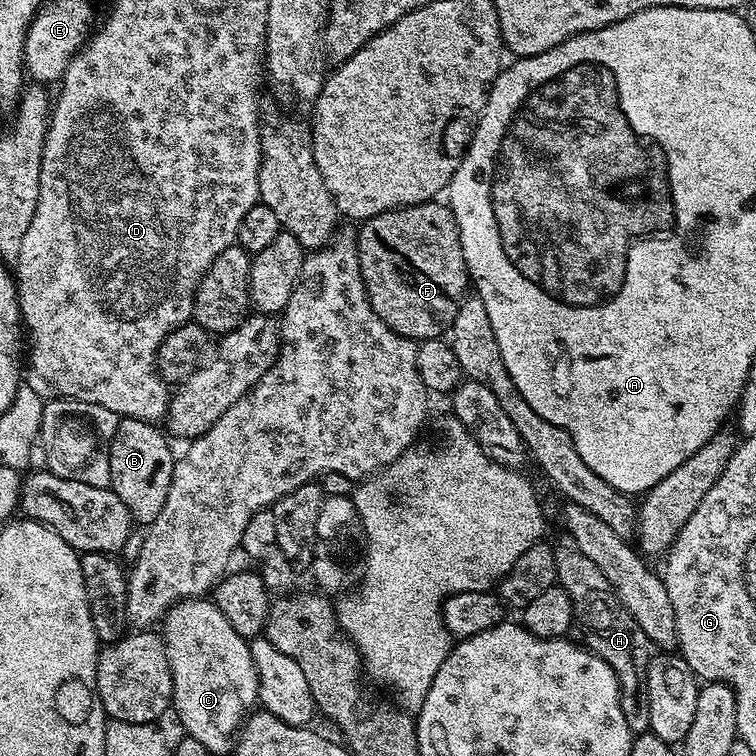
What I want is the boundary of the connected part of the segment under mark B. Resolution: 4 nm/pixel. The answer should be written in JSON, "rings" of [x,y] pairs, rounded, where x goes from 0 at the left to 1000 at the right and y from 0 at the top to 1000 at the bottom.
{"rings":[[[160,554],[144,590],[147,648],[156,653],[156,659],[161,659],[176,689],[187,696],[201,693],[204,685],[214,680],[214,669],[220,669],[220,653],[225,653],[225,638],[234,610],[222,589],[224,578],[206,566],[210,565],[200,556]]]}

